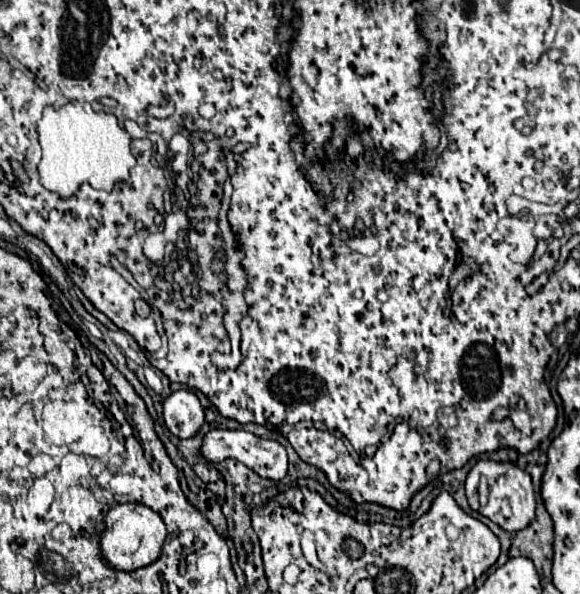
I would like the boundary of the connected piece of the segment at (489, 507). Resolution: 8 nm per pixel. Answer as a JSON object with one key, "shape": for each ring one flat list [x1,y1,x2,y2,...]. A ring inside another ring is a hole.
{"shape":[[477,461,477,465,467,475,465,489,467,489,467,499,471,509,489,517,493,523,497,523,505,531,521,531,527,525,531,525,531,521,535,519,535,493,533,493,531,477,511,463],[481,479,487,479,487,487,489,487,489,497,485,505,481,505,479,501]]}

